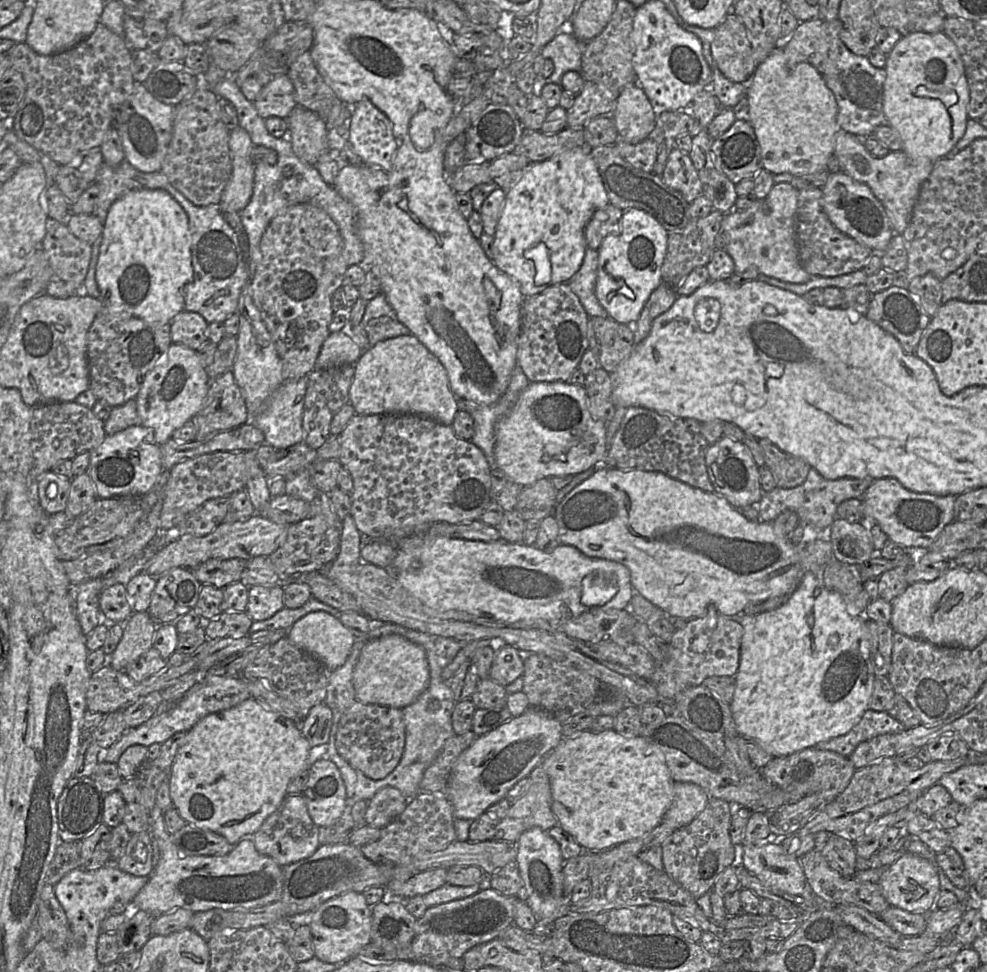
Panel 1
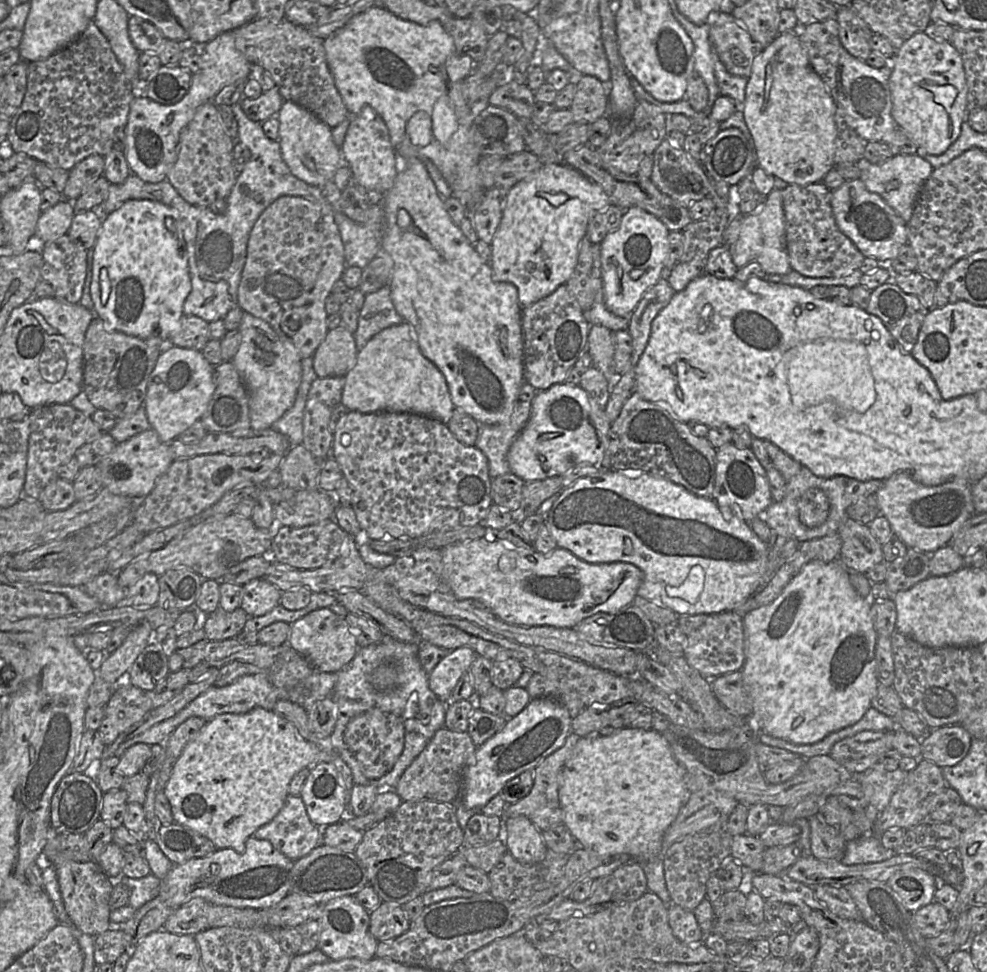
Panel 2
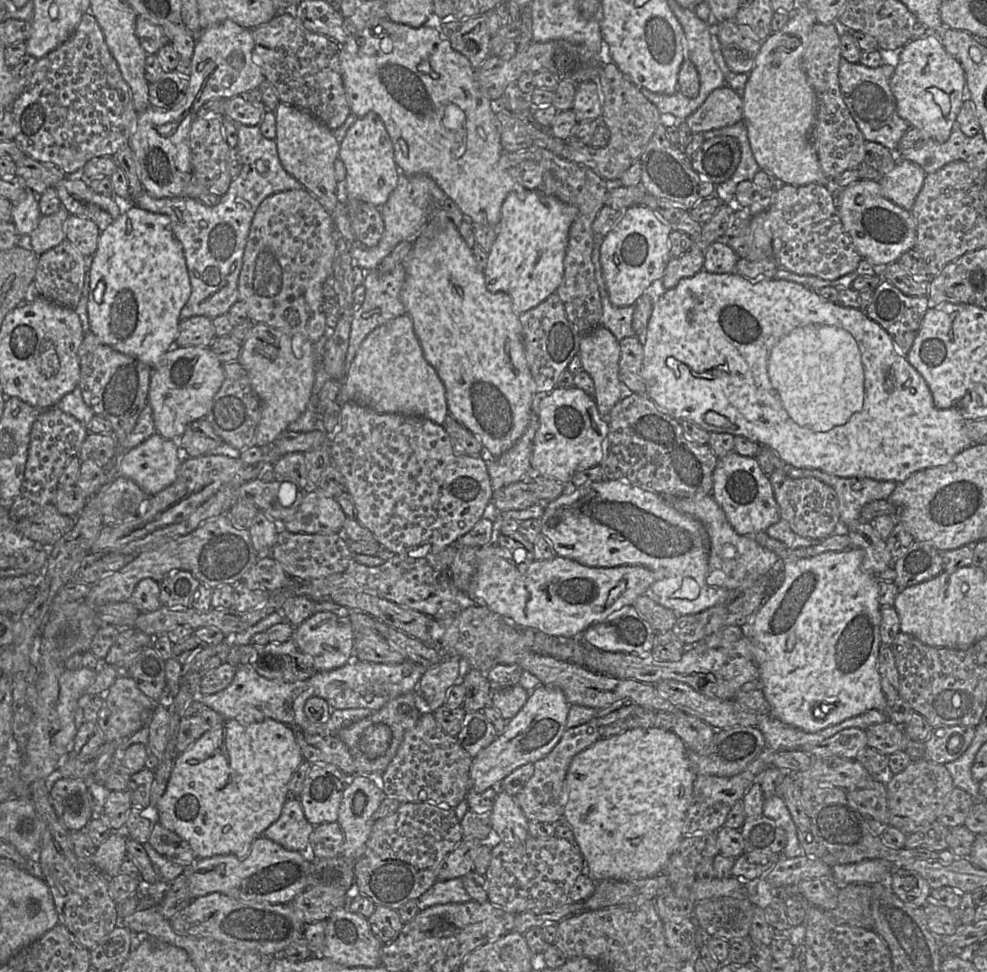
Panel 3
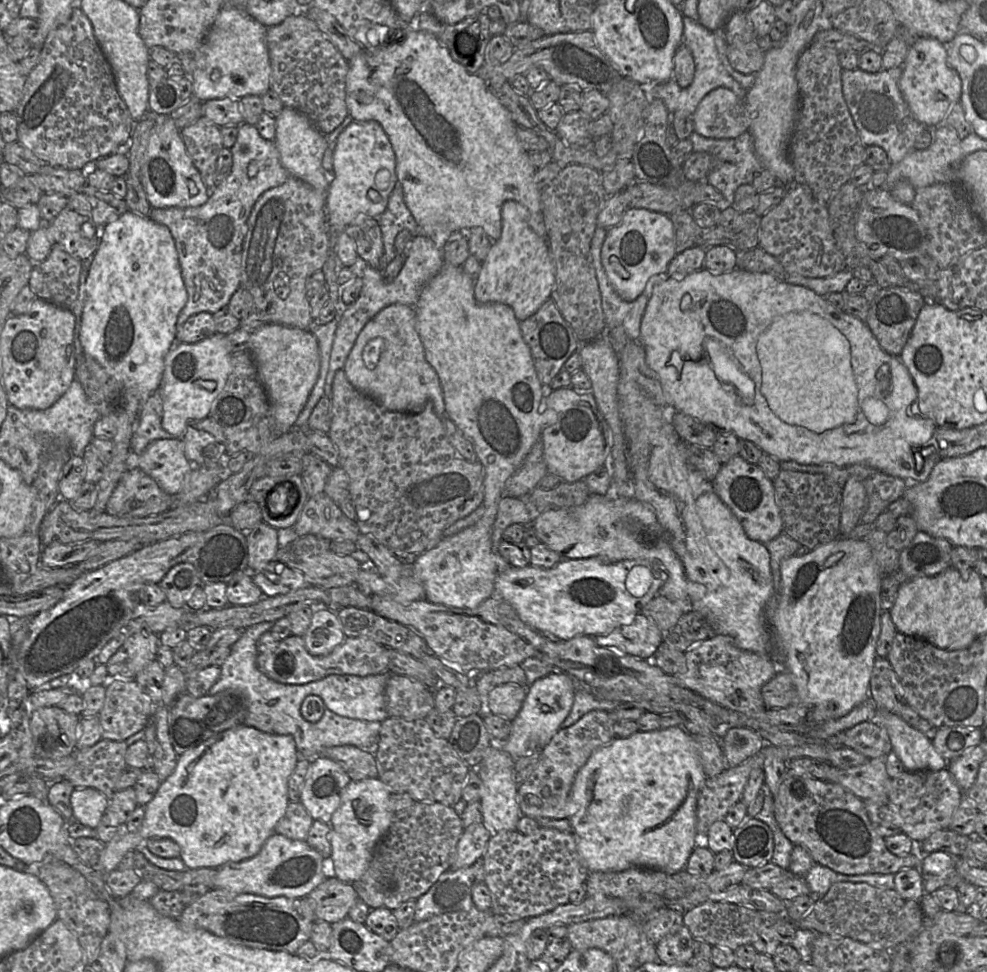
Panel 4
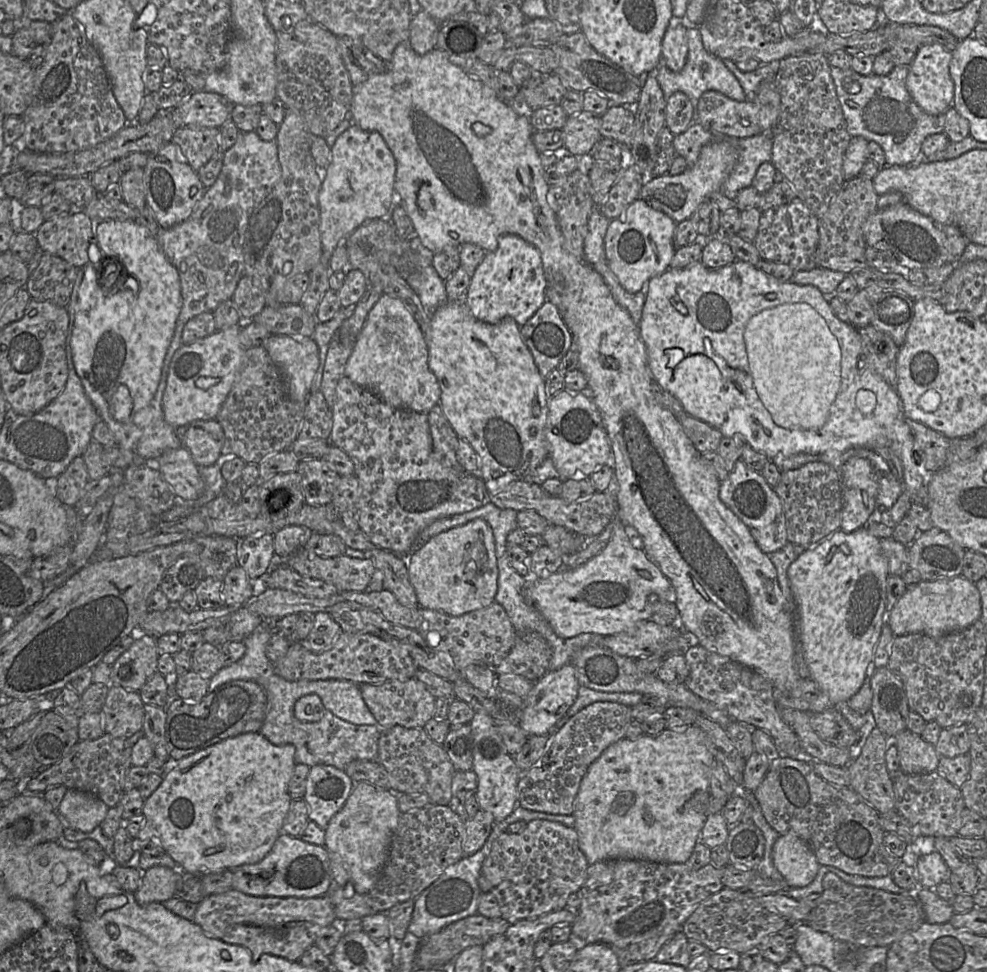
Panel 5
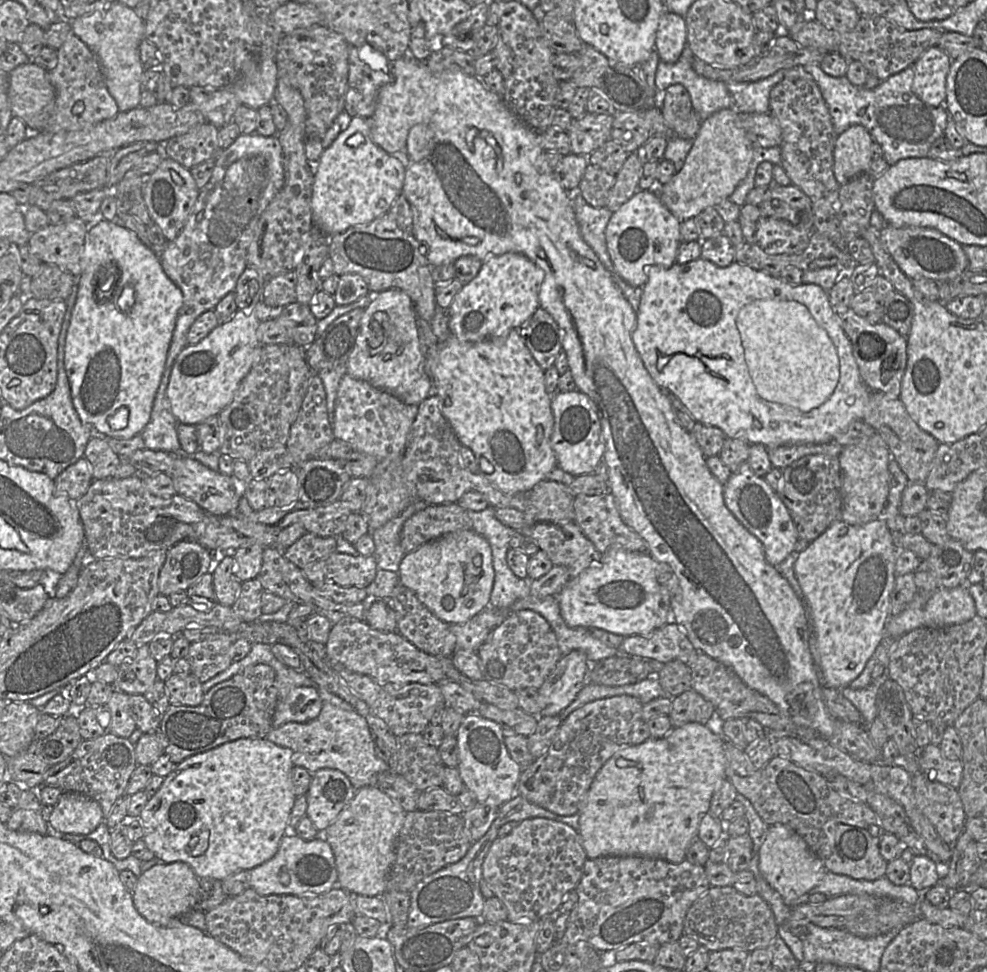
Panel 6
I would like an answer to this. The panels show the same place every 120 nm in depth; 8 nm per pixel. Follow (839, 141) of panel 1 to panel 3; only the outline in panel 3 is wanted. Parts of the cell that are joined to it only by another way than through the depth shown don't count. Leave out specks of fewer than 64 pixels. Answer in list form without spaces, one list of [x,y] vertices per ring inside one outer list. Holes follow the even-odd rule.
[[[898,160],[893,169],[878,180],[883,196],[897,206],[911,211],[926,173],[918,164]]]

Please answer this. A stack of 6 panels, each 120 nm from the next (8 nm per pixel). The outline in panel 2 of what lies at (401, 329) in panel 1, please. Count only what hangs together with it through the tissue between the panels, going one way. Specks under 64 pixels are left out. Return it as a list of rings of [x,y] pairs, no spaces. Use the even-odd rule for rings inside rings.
[[[390,285],[365,294],[364,305],[358,315],[358,327],[353,334],[357,350],[362,350],[380,331],[403,322],[392,303]]]

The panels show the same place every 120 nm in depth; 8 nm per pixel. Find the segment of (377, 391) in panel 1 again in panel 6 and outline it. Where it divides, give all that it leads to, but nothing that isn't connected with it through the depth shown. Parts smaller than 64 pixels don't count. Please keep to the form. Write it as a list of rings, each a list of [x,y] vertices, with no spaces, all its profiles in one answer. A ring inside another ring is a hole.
[[[388,289],[372,295],[373,300],[364,309],[355,344],[346,363],[347,373],[406,404],[418,406],[430,396],[432,381],[424,369],[413,302],[400,289]]]

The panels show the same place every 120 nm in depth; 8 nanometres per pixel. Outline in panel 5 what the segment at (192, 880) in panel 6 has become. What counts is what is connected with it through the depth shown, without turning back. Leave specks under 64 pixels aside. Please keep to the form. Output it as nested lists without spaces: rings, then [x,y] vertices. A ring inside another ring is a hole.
[[[156,866],[142,872],[140,886],[134,892],[137,903],[139,905],[147,905],[152,902],[163,903],[175,897],[179,870],[180,868]]]

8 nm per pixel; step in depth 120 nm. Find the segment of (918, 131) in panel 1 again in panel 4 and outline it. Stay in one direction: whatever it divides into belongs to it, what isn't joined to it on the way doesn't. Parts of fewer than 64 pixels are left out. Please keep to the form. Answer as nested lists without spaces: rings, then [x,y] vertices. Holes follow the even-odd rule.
[[[920,37],[910,47],[902,67],[903,73],[899,79],[899,89],[912,116],[929,129],[935,129],[937,126],[945,124],[945,118],[948,112],[955,103],[960,102],[962,93],[961,78],[947,63],[946,46],[935,38]]]

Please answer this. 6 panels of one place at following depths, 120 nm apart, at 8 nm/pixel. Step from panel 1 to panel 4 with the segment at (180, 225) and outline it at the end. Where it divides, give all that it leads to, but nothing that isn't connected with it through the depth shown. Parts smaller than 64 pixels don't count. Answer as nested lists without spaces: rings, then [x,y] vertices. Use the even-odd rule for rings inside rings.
[[[129,210],[103,227],[86,279],[86,299],[79,339],[85,354],[95,359],[125,388],[137,391],[140,407],[160,386],[165,357],[178,343],[176,323],[187,300],[178,252],[167,226]]]

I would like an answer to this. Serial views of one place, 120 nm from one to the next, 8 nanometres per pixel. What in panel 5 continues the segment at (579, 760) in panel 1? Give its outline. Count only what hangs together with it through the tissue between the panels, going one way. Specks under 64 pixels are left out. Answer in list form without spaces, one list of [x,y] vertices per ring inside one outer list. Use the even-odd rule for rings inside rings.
[[[696,725],[681,726],[665,729],[658,735],[643,734],[637,739],[622,738],[607,747],[601,755],[588,767],[583,776],[578,793],[574,800],[573,816],[579,838],[579,848],[585,855],[588,864],[594,864],[611,859],[647,860],[656,863],[686,863],[691,856],[695,844],[700,841],[700,833],[707,818],[707,809],[710,800],[709,781],[711,769],[716,762],[707,747],[704,732]]]

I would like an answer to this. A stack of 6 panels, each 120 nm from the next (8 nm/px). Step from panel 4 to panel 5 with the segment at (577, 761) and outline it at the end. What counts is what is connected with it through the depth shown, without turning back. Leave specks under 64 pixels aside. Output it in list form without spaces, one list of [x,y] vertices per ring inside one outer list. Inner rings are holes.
[[[595,702],[580,710],[550,738],[541,759],[519,777],[519,805],[536,812],[560,815],[572,814],[574,811],[575,797],[588,767],[607,747],[625,737],[627,727],[631,720],[631,707],[616,702]]]

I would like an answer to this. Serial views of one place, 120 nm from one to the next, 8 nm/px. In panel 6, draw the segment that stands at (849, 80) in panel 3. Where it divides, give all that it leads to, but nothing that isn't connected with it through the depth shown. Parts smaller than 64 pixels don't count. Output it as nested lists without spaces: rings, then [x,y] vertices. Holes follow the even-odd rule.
[[[807,64],[802,67],[819,86],[821,94],[828,106],[836,134],[841,134],[852,125],[862,125],[870,133],[873,141],[881,146],[883,158],[889,166],[906,158],[927,157],[932,143],[944,136],[944,130],[948,121],[946,105],[943,104],[943,106],[933,107],[917,97],[912,90],[914,79],[913,65],[881,81],[880,84],[873,89],[866,89],[864,86],[855,86],[845,75],[840,77],[830,76],[821,69],[819,64]]]

